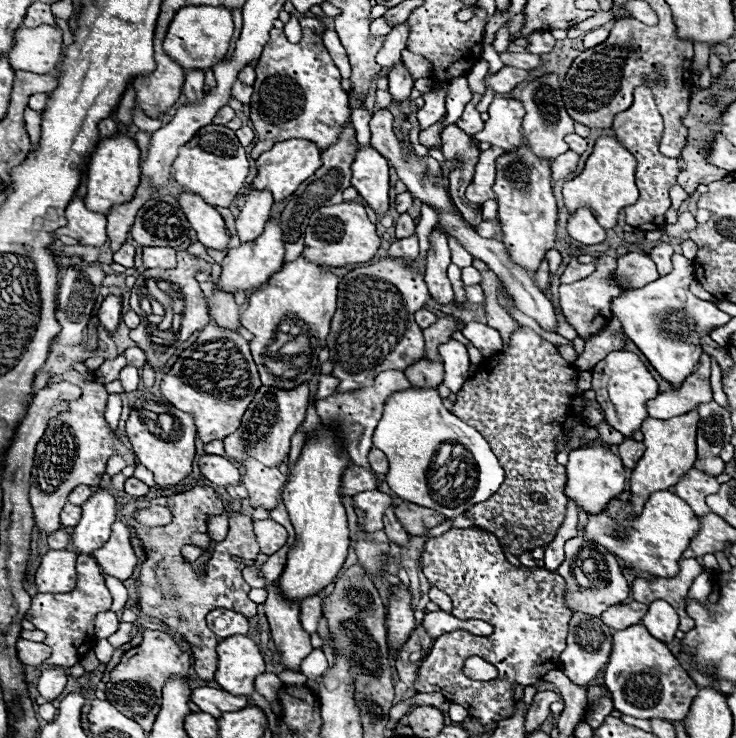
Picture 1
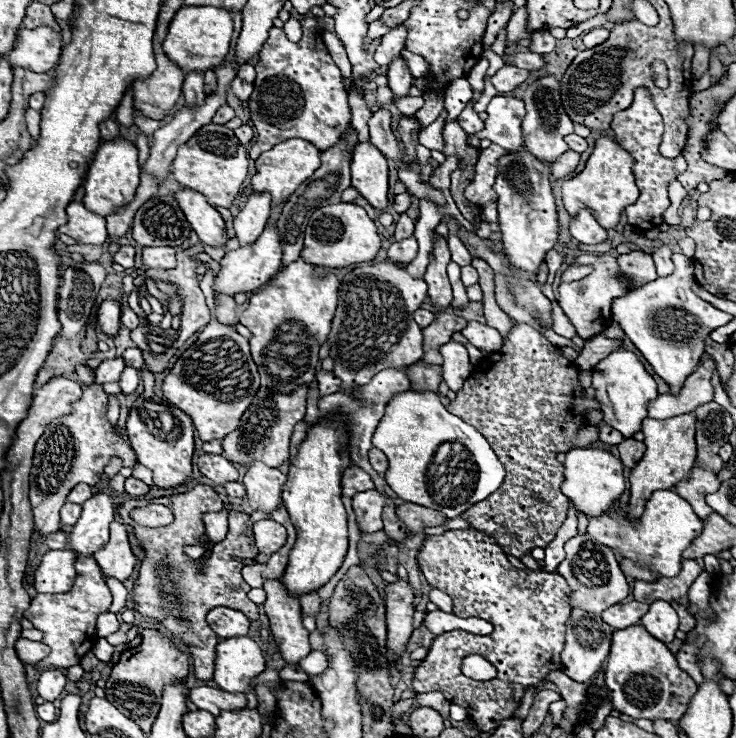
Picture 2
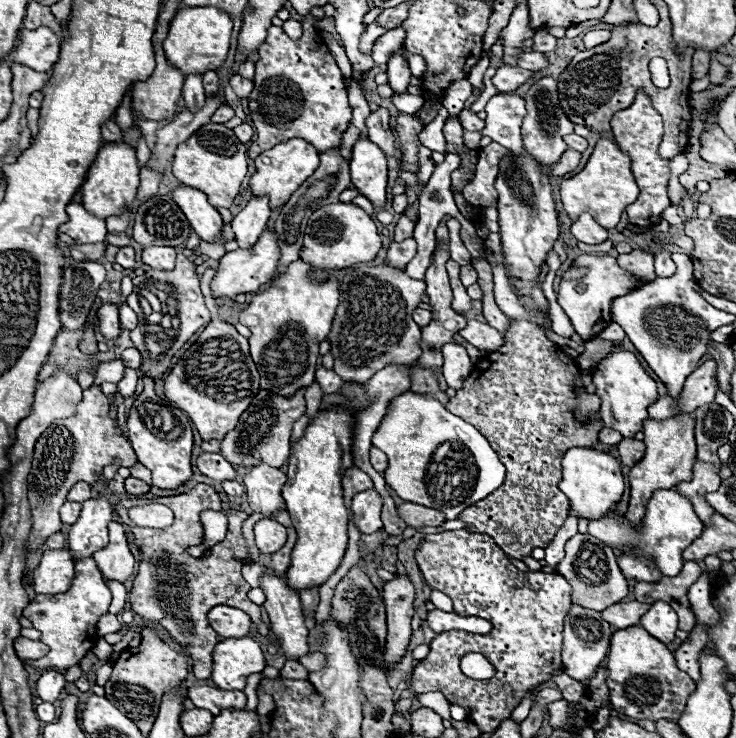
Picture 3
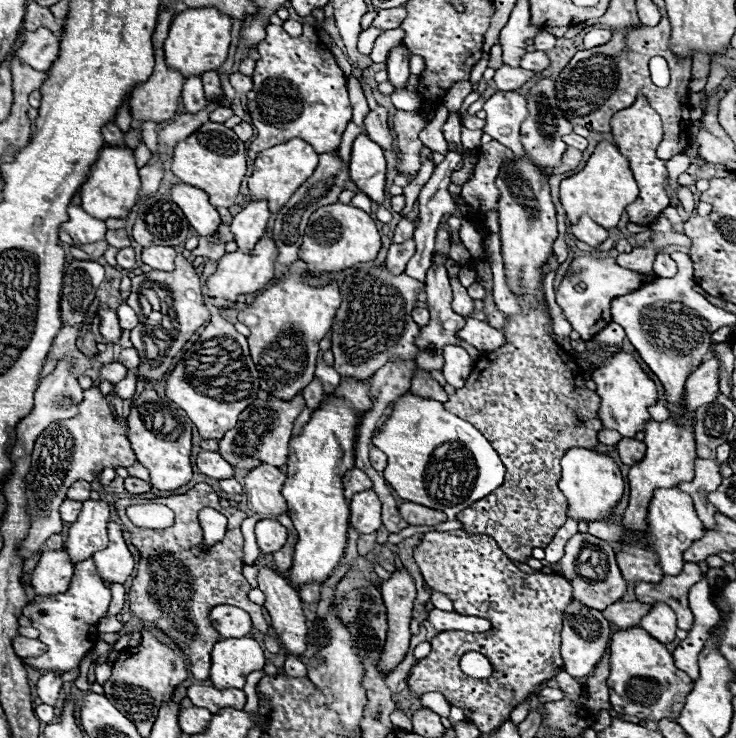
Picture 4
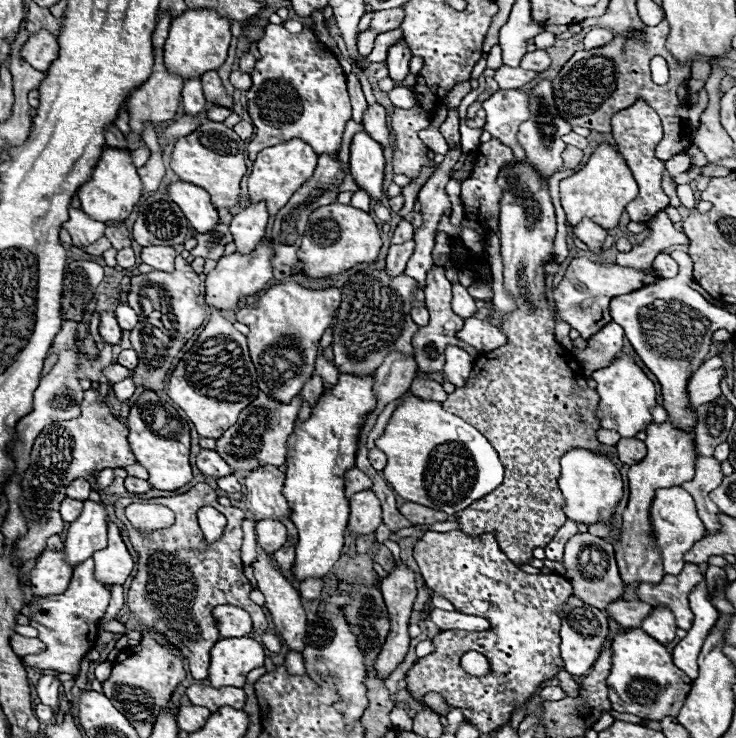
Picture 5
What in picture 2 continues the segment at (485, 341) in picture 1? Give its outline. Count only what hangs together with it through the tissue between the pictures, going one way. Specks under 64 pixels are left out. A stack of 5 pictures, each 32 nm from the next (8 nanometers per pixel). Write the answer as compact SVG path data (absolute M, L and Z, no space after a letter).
M468 322L468 326L460 332L472 346L480 348L484 354L492 354L502 348L502 336L496 328L490 328L482 322Z

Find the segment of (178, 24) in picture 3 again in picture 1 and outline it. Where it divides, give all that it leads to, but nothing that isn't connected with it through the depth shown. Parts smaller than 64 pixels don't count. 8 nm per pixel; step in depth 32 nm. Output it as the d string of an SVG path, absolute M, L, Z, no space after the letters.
M184 6L176 12L174 20L170 22L170 28L168 28L168 34L164 40L164 52L170 58L174 58L184 70L188 70L188 68L208 70L214 64L224 60L232 32L234 32L234 22L232 22L232 12L228 8Z

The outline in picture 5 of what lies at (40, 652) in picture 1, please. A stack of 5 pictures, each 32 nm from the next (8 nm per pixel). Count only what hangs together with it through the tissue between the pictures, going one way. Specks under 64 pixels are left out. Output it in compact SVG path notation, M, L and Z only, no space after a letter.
M12 634L12 650L18 654L18 656L26 656L26 654L38 654L44 650L44 644L40 644L38 638L26 638L26 636L20 636L20 634Z

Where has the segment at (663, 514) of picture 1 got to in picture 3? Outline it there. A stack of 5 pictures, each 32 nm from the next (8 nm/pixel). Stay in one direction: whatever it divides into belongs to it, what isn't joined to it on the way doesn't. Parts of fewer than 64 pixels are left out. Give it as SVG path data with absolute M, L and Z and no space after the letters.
M674 488L670 490L656 490L654 496L650 498L648 506L646 506L646 516L644 516L644 524L642 528L632 528L628 524L622 522L620 516L616 516L614 512L610 512L604 518L598 520L590 520L588 524L588 534L592 534L594 538L602 540L608 546L618 546L618 548L640 548L646 554L652 554L652 558L656 558L656 566L660 568L660 572L664 576L676 576L682 570L682 552L684 548L688 548L688 544L692 544L692 540L696 540L696 536L700 536L700 532L704 532L704 524L698 520L692 502L676 492Z

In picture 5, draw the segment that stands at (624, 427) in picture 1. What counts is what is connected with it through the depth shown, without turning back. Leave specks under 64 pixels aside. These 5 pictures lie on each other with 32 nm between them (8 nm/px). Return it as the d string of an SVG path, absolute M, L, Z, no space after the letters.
M620 354L610 366L596 370L592 378L598 382L596 392L600 394L600 404L596 408L596 418L600 420L602 428L616 430L622 438L634 438L638 432L646 430L646 426L652 422L650 410L658 404L656 388L630 356Z

